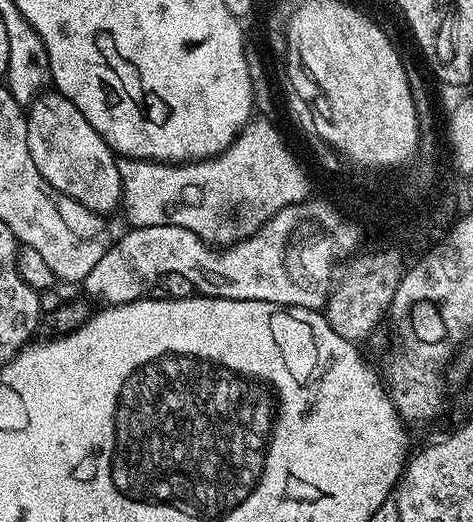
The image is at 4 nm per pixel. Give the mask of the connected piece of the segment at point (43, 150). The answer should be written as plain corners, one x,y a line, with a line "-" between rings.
44,91
31,102
26,113
26,147
30,147
30,159
34,159
34,167
38,167
38,175
46,179
50,188
57,189
62,195
74,199
90,211
101,215
109,215
116,209
116,204
121,204
122,190
120,187
120,172
116,166
117,154
112,148
86,123
82,111
74,107
70,99
66,99
58,91

